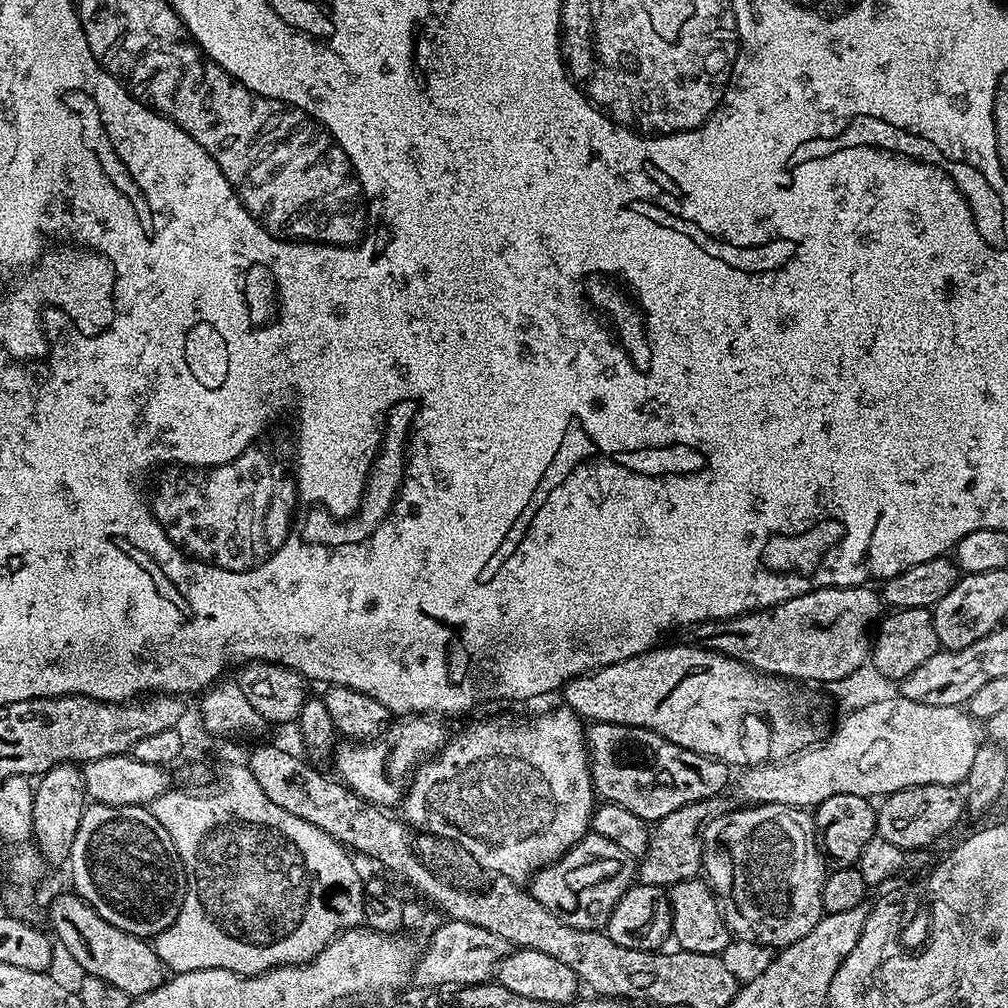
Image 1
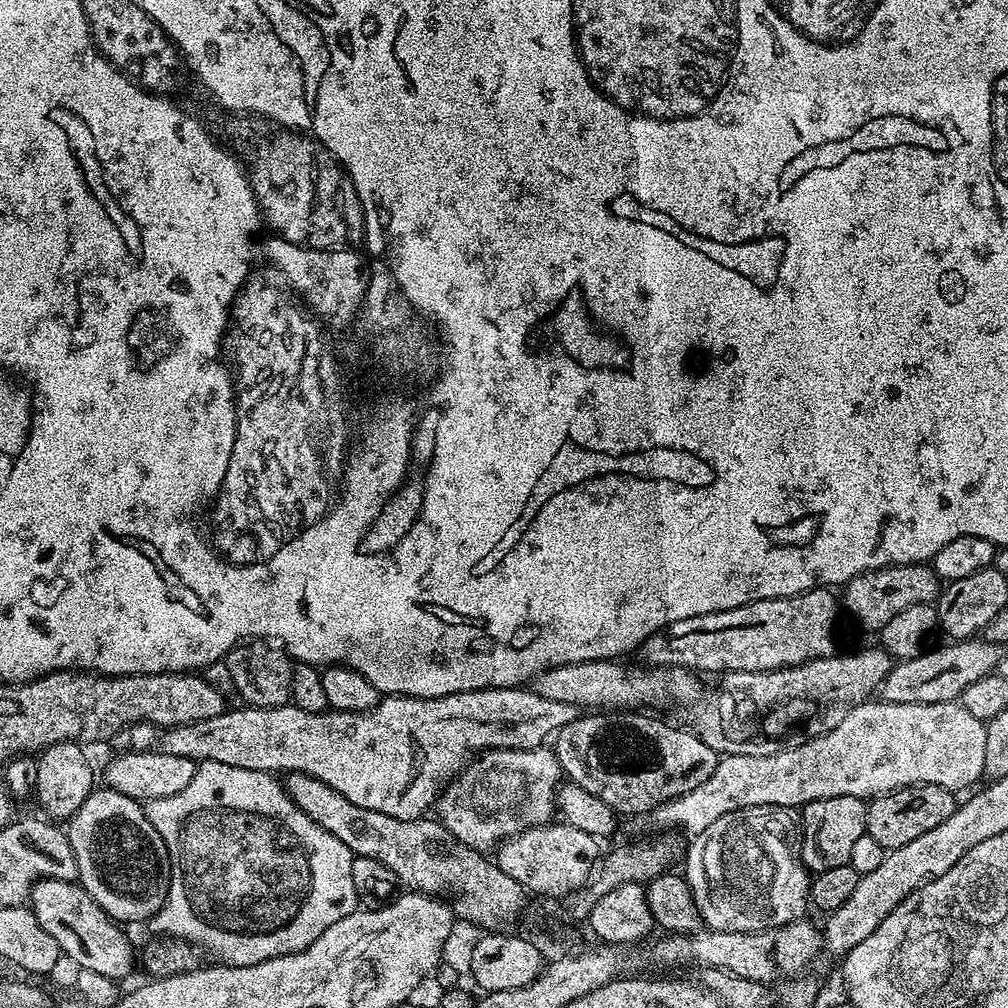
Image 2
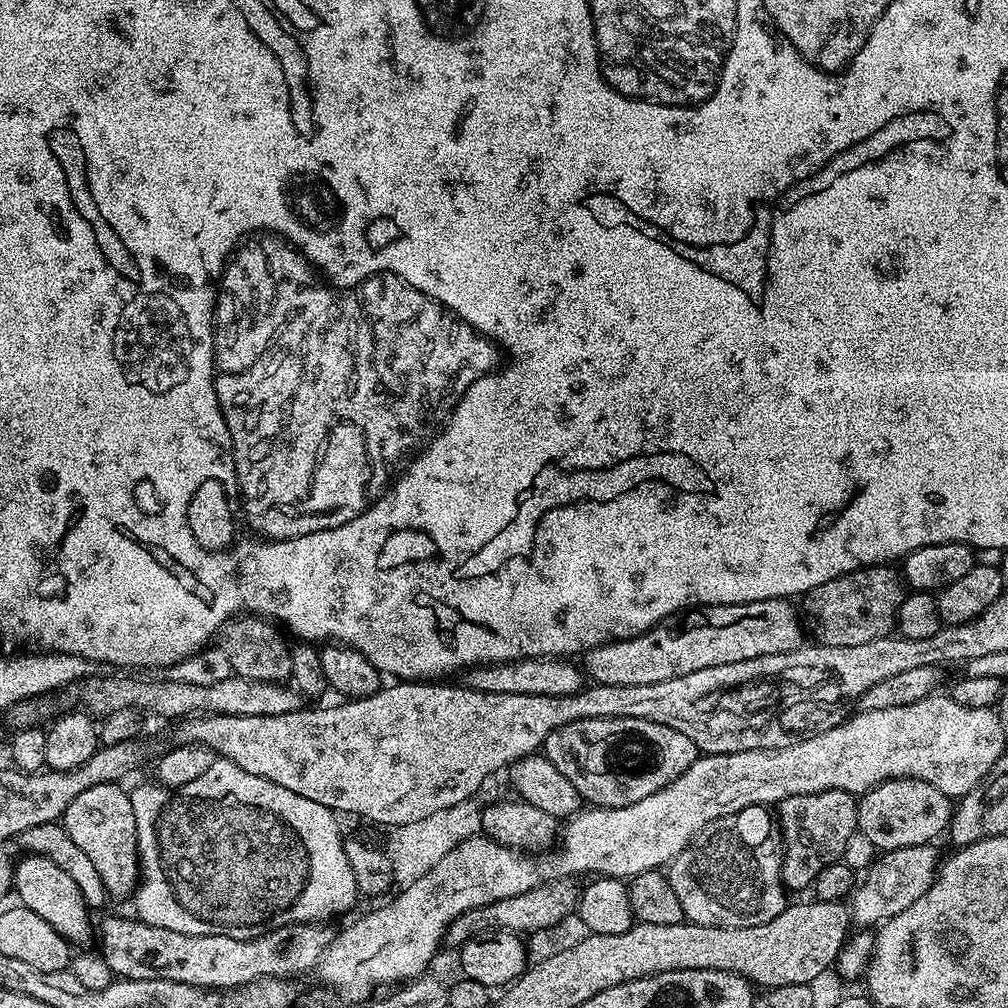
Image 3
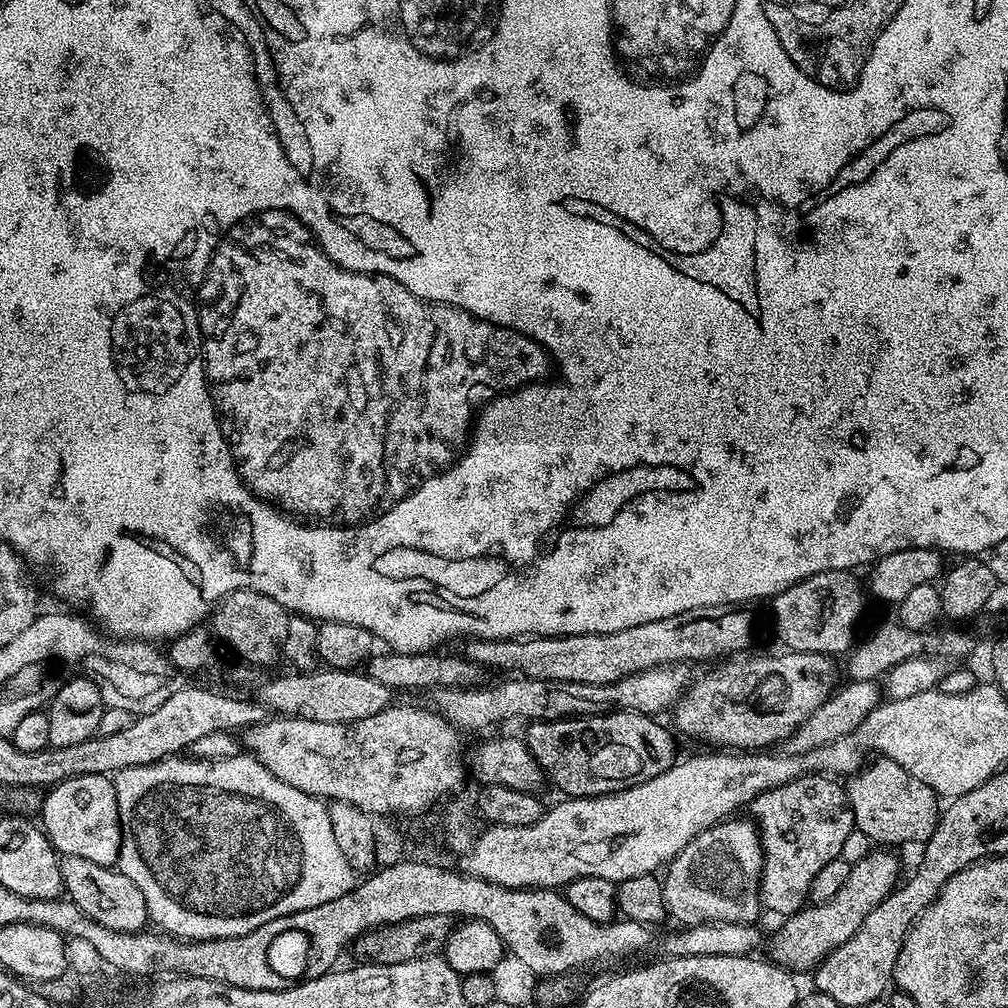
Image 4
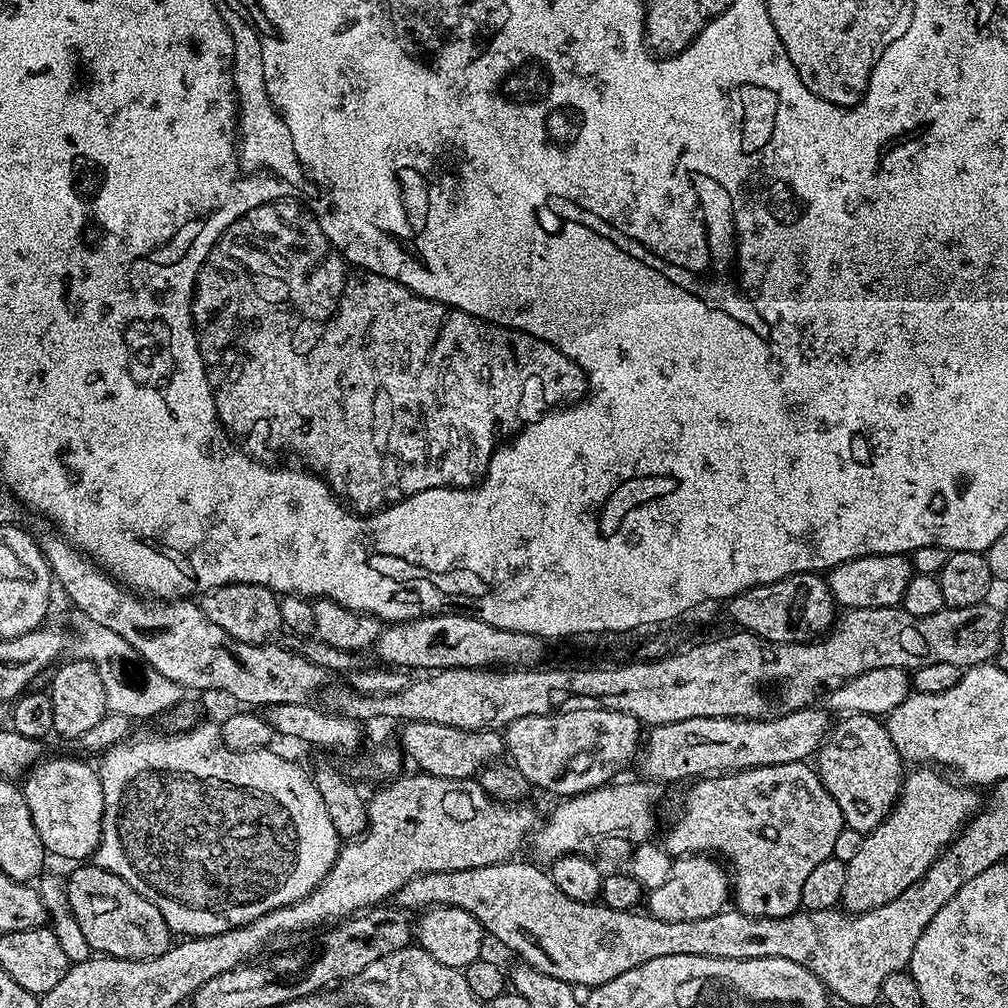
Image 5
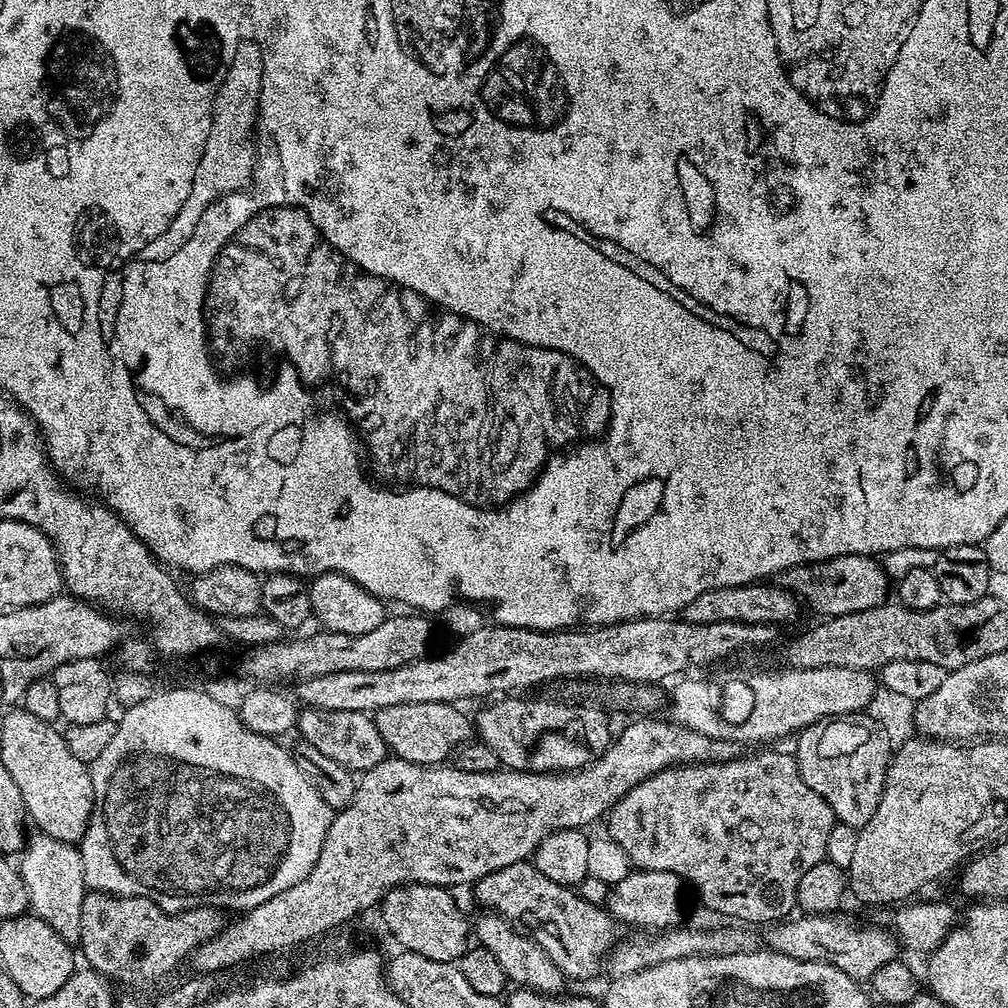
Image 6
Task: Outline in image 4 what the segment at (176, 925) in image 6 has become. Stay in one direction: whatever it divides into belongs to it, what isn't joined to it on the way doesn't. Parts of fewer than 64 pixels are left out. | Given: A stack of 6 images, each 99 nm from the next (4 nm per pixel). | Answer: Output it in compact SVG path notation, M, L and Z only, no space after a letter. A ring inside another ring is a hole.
M60 856L60 873L67 899L78 904L94 922L115 932L143 932L149 923L148 907L142 898L142 890L126 878L126 874L115 867L98 866L90 858Z

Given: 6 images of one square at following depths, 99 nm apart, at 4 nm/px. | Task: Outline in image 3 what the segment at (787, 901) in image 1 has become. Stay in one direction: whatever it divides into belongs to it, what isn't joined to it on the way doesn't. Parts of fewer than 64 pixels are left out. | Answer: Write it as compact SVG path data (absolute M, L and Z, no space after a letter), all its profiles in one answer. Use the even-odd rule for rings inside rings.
M762 804L746 806L735 816L723 816L713 824L705 826L688 847L676 855L667 865L668 885L678 894L682 902L684 920L689 924L718 926L719 928L737 928L738 926L762 926L770 918L778 918L786 907L786 889L782 870L784 866L784 842L780 835L780 826L775 815L772 816Z

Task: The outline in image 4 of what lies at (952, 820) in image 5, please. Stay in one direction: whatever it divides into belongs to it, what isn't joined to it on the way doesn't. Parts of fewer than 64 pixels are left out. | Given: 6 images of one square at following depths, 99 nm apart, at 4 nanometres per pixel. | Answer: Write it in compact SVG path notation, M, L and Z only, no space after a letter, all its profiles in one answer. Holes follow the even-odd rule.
M873 850L866 858L852 865L850 878L839 888L838 894L825 904L805 906L794 915L787 917L784 924L772 936L771 959L782 968L793 973L811 973L846 938L854 938L854 930L866 922L866 914L874 910L897 887L900 864L888 850Z

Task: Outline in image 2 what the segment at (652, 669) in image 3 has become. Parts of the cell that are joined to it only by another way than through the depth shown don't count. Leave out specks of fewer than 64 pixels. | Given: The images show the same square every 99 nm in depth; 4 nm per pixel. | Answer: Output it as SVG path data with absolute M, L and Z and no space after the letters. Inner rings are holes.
M827 587L811 588L809 592L800 592L796 596L783 596L773 600L759 600L743 604L730 610L702 614L694 618L682 618L666 628L660 628L646 642L641 644L638 652L644 655L643 663L653 667L680 667L697 674L704 672L765 672L804 664L807 660L817 660L823 656L833 655L836 648L836 619L842 616L842 604L837 593Z

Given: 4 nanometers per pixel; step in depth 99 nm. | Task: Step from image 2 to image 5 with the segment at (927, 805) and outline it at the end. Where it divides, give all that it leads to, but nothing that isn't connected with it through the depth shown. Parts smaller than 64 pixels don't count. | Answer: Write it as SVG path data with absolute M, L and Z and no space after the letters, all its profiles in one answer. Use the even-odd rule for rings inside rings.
M848 714L841 720L844 721L837 728L835 725L820 745L814 767L834 802L838 802L845 825L867 834L892 813L893 806L900 799L906 764L898 754L887 727L877 717Z

